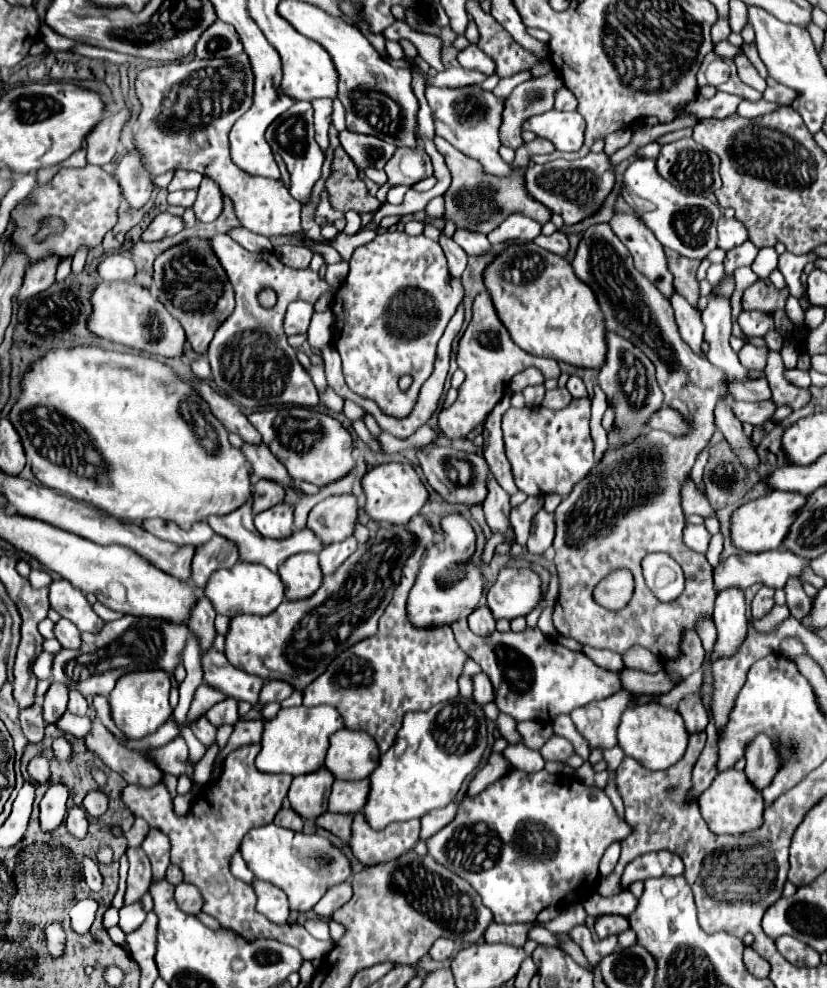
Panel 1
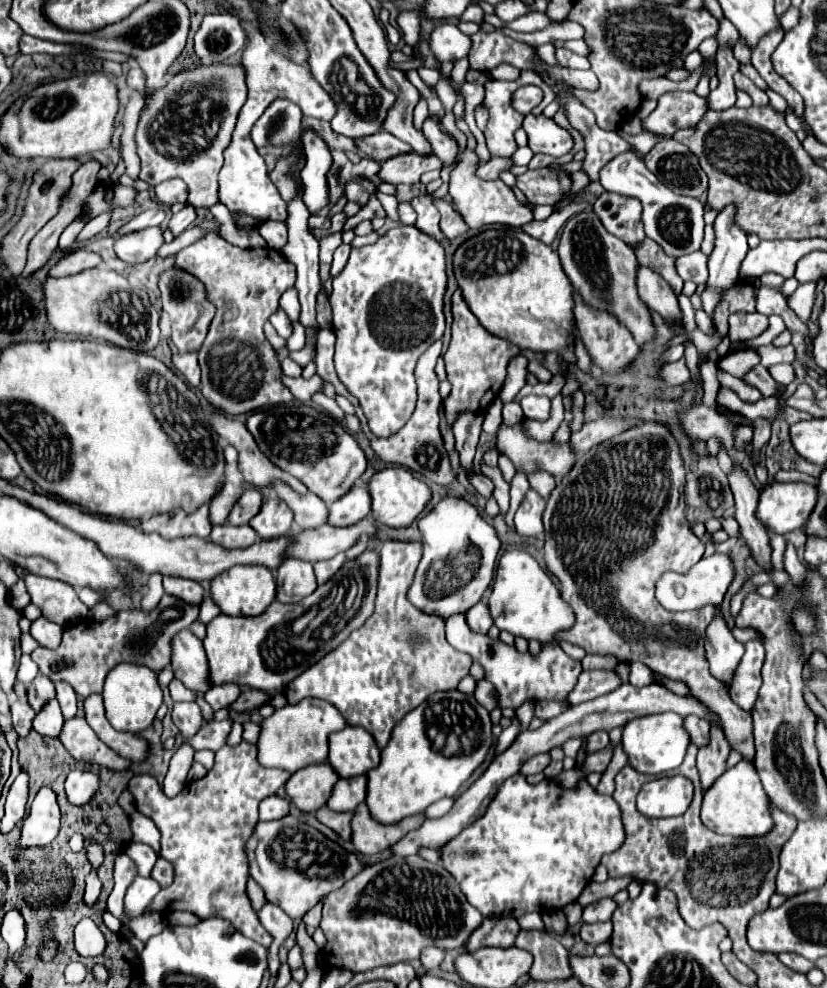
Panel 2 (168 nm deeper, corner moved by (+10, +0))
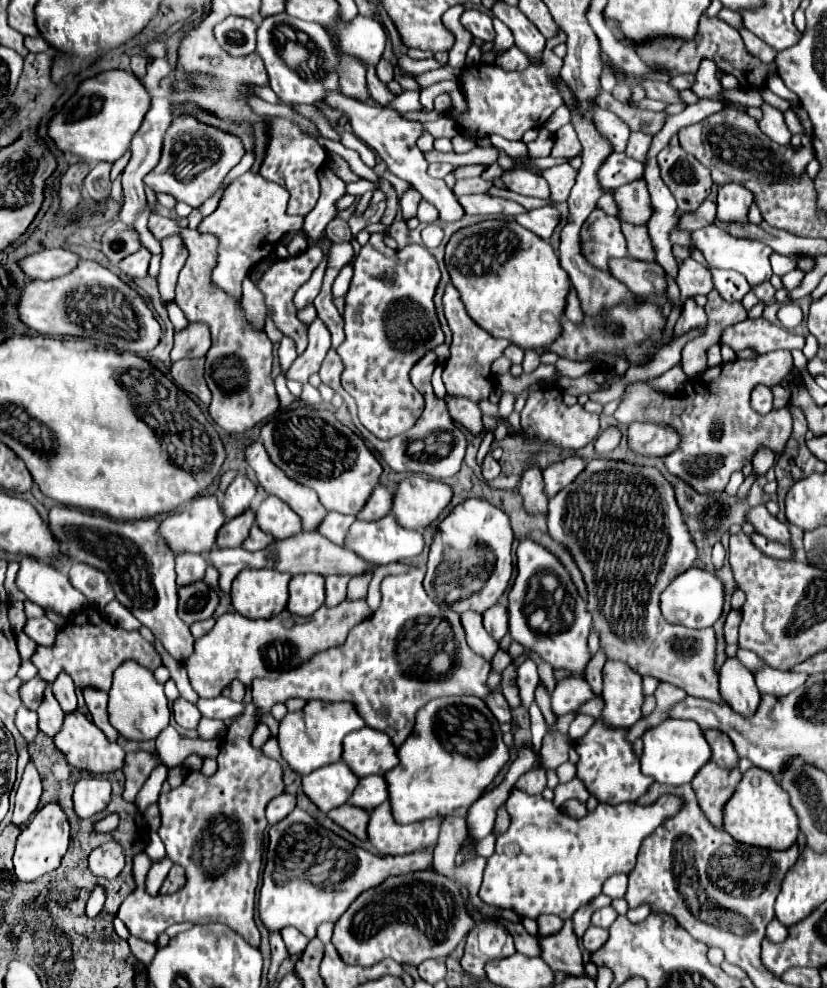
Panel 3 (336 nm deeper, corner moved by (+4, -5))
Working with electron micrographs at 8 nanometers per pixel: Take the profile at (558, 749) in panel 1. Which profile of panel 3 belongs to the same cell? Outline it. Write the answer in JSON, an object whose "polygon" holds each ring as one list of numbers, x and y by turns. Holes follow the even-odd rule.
{"polygon":[[543,769,527,771,515,783,515,789,521,789,521,791,525,791,529,795,541,795,541,791,545,787,547,787,547,779,545,779,545,771]]}

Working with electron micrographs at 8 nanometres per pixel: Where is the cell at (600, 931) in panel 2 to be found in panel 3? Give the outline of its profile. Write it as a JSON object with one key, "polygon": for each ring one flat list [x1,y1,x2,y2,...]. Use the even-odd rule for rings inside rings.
{"polygon":[[591,925,591,927,585,931,585,935,583,935,583,947,593,953,593,951,597,951,597,949,605,943,607,937,609,937,609,933,607,933,605,929]]}

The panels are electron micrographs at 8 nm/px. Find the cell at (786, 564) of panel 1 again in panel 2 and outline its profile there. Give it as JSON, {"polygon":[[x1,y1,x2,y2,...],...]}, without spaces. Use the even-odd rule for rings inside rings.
{"polygon":[[713,554,709,558,703,558,699,564,695,564,689,574,675,574,675,572,665,572,657,584,655,584,655,598,657,602,671,612,681,612,681,610,695,610,705,604,719,606,723,602,723,596,727,588,731,586,735,578,735,566,729,554]]}

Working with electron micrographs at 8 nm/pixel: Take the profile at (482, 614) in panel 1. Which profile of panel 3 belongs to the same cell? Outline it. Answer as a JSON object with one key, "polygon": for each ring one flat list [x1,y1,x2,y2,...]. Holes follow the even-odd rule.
{"polygon":[[497,603,483,613,483,625,495,641,501,641,507,633,507,605]]}

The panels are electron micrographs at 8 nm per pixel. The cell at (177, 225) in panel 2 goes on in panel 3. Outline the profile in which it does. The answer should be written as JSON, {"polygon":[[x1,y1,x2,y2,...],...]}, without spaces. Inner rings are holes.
{"polygon":[[177,237,163,239,161,245,163,245,163,255,161,255,161,271,159,271,157,283,159,283,161,303,167,305,173,299,177,275,179,275,181,267,185,265,187,251,185,251,185,245]]}

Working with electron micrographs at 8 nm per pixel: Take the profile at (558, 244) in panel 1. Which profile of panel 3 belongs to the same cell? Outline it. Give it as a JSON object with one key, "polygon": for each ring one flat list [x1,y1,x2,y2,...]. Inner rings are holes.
{"polygon":[[545,205,539,209,531,209,527,213,521,213,515,219,519,225,523,225,525,229,531,229,535,235,547,241,559,223,559,211,555,207]]}

